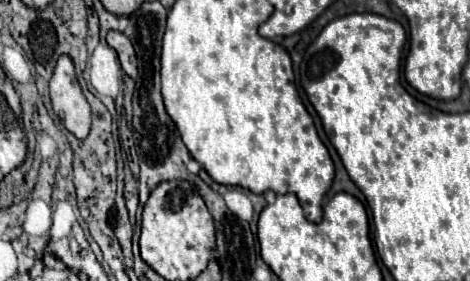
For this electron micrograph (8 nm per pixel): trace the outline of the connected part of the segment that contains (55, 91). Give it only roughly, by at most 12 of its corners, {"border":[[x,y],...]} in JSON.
{"border":[[59,56],[49,90],[53,112],[77,138],[91,128],[91,106],[73,62]]}

